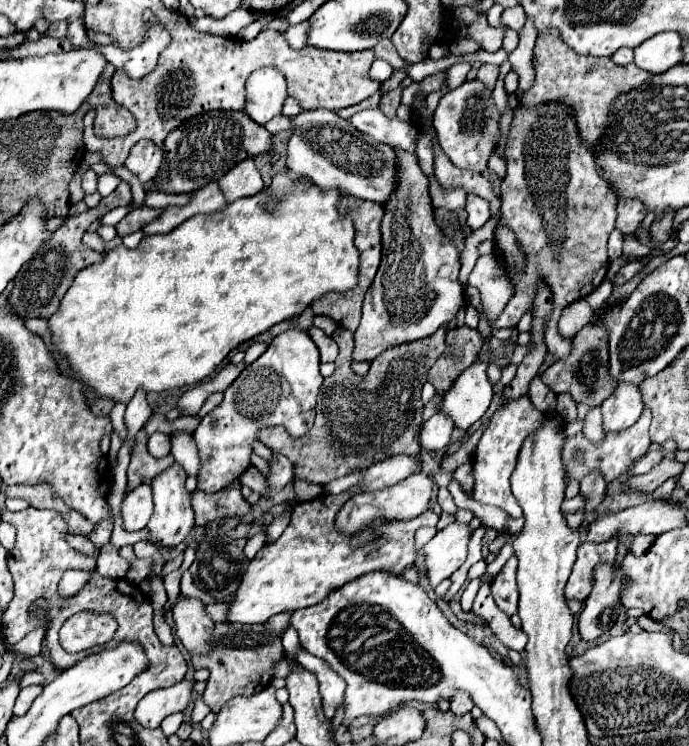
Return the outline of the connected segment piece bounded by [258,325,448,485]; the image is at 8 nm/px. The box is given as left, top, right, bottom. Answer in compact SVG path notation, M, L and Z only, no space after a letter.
M442 325L432 337L394 345L372 361L366 377L360 377L352 371L352 361L348 359L350 343L354 341L352 333L338 327L332 333L332 339L340 345L340 353L334 361L336 371L322 383L314 427L300 439L290 437L284 427L266 427L258 433L258 439L274 453L284 453L292 463L296 463L296 477L316 485L326 485L358 467L368 467L374 461L388 459L398 453L418 457L420 443L416 437L420 433L424 409L420 391L426 383L428 369L444 351L446 331L448 325Z

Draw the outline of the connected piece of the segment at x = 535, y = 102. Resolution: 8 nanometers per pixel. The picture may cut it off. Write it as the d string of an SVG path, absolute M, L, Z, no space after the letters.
M540 33L536 39L534 55L534 83L532 87L520 97L522 107L538 107L542 103L560 103L566 109L572 111L576 119L578 133L582 137L582 143L596 151L596 145L600 145L600 137L604 137L604 129L608 129L608 113L612 111L612 101L620 93L626 93L628 89L636 89L636 85L642 85L644 81L650 81L654 75L636 67L634 63L628 63L624 67L612 63L612 59L598 59L588 55L578 55L556 37L556 33Z

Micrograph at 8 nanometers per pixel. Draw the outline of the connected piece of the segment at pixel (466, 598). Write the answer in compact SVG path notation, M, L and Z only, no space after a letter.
M474 579L466 585L464 593L462 593L462 599L460 599L460 605L464 611L470 611L472 609L472 603L474 603L474 597L478 593L478 587L480 587L480 579Z

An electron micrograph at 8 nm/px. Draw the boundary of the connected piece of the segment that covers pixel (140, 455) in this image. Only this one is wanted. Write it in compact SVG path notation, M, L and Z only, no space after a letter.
M140 431L136 435L136 445L134 451L130 455L130 465L128 465L128 491L132 491L134 487L138 487L144 479L152 479L158 475L158 471L166 469L170 463L174 463L174 457L162 457L162 459L154 459L148 451L146 451L146 441L148 435L144 431Z

